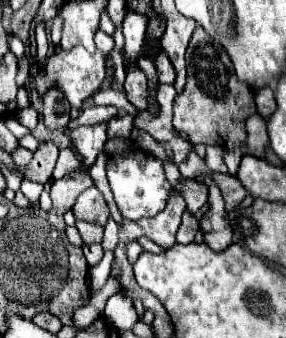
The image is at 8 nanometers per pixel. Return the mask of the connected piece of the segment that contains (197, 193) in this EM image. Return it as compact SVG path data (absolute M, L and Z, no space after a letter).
M181 177L176 190L182 195L187 203L187 209L194 215L196 211L207 202L208 189L196 179L186 179Z

